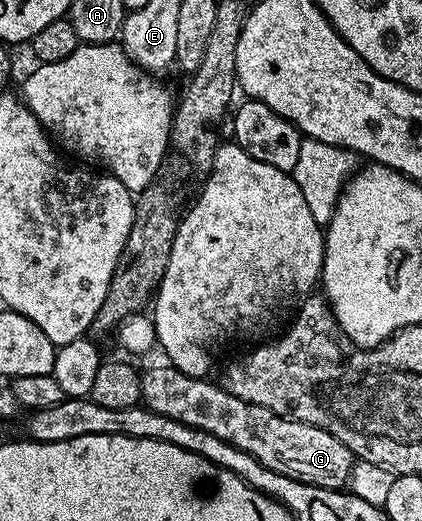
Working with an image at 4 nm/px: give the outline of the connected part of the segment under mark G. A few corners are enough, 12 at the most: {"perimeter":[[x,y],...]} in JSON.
{"perimeter":[[143,368],[149,410],[277,474],[348,487],[356,457],[317,426],[210,379]]}

